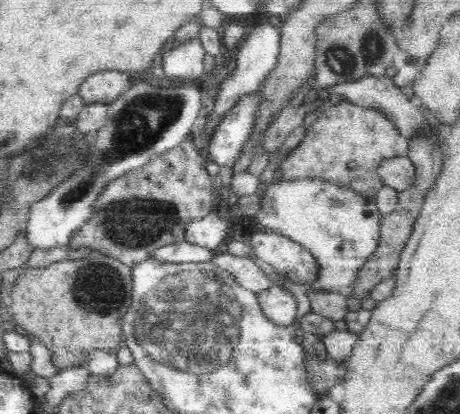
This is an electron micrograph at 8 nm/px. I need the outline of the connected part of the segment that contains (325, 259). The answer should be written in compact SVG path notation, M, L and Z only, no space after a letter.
M275 177L267 186L259 207L257 219L264 231L287 236L316 257L320 270L318 278L307 284L308 291L347 291L354 286L358 271L378 246L383 216L376 202L326 179Z

